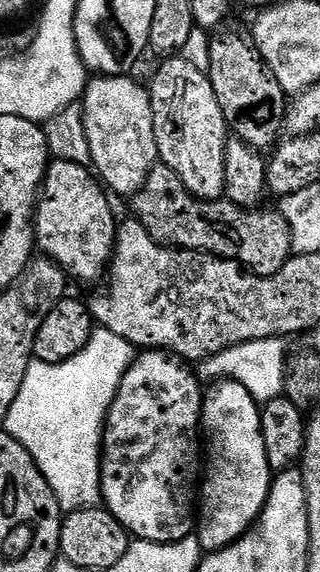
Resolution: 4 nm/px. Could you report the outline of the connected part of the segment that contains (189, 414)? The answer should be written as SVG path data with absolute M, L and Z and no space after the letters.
M167 351L141 352L132 361L129 368L125 370L124 377L120 381L120 386L111 401L111 405L107 410L107 416L104 419L99 465L102 501L108 512L115 515L124 524L129 534L141 541L157 541L164 545L167 541L181 541L193 536L194 533L194 506L198 501L198 486L202 481L202 410L204 398L202 396L202 385L200 389L195 375L187 368L191 369L181 358Z

